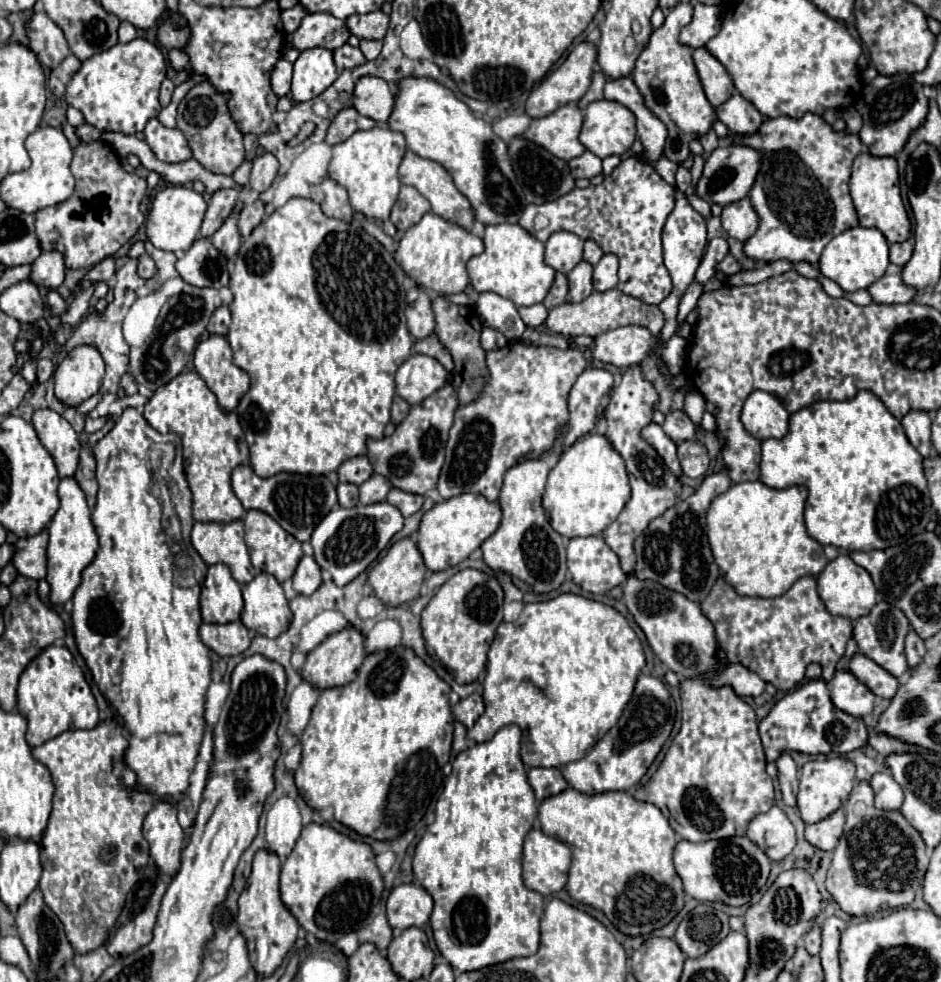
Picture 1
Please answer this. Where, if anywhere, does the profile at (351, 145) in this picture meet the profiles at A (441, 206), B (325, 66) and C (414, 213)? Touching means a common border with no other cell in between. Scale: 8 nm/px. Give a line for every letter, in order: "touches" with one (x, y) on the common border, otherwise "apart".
A: touches (399, 166)
B: apart
C: touches (395, 202)

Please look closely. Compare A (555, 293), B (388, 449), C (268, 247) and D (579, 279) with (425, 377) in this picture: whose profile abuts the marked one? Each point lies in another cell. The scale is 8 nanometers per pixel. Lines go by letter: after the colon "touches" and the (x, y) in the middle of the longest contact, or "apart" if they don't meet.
A: apart
B: touches (430, 395)
C: touches (397, 370)
D: apart

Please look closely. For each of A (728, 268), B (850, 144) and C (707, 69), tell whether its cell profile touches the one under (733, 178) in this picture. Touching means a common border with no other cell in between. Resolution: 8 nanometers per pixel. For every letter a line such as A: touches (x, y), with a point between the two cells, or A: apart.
A: apart
B: touches (760, 165)
C: apart

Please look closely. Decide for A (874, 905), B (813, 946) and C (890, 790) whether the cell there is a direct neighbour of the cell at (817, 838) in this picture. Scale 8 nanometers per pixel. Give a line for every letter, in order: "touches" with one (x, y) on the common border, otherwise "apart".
A: touches (842, 830)
B: apart
C: apart

